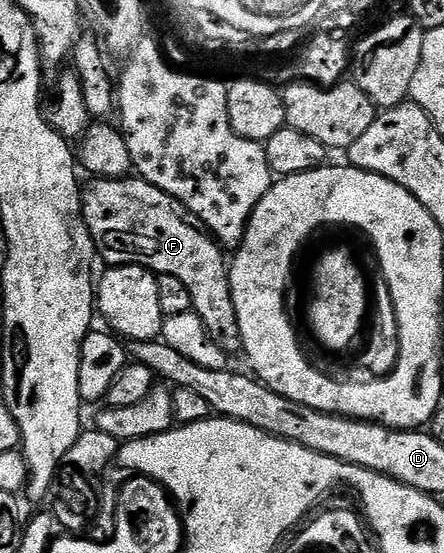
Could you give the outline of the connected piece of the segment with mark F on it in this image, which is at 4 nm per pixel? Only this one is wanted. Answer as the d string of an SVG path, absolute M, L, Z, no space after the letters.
M129 176L126 178L96 178L89 186L87 183L82 190L82 209L86 228L96 245L99 261L108 262L104 264L109 267L141 266L151 270L157 276L165 274L182 280L182 284L186 284L190 292L192 313L198 316L198 320L202 320L210 340L214 340L214 344L218 344L218 348L224 354L235 356L241 353L238 312L234 312L232 285L228 279L230 270L226 265L226 258L224 262L225 251L184 205L144 178Z

